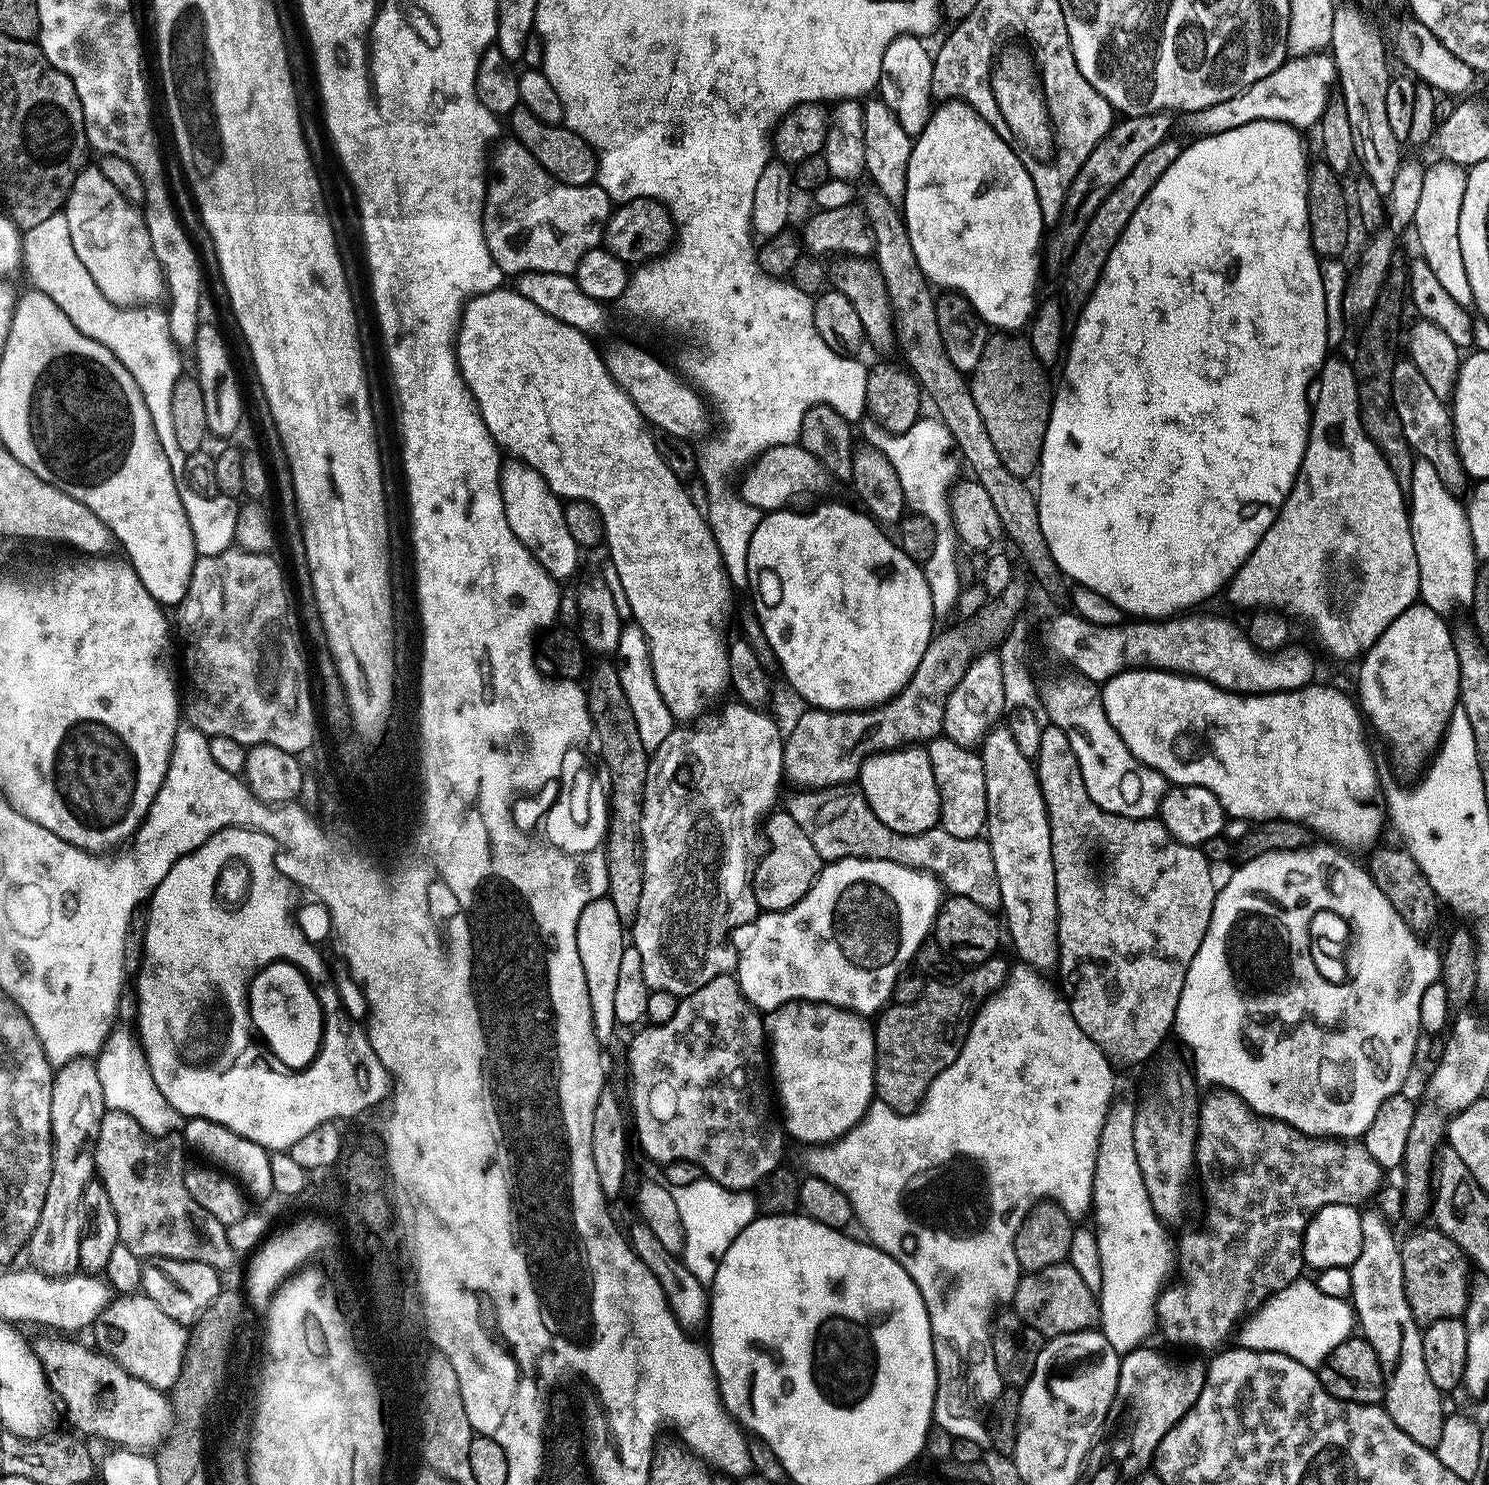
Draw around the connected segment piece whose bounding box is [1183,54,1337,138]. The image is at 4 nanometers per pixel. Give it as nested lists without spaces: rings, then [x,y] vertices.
[[[1306,54],[1289,58],[1282,67],[1274,70],[1274,74],[1258,78],[1258,82],[1234,94],[1234,98],[1226,98],[1226,102],[1218,102],[1214,106],[1187,113],[1183,117],[1184,124],[1196,138],[1222,134],[1226,130],[1234,130],[1238,126],[1246,126],[1259,120],[1279,120],[1282,124],[1290,124],[1298,130],[1305,130],[1304,128],[1310,127],[1312,123],[1315,125],[1321,119],[1330,97],[1328,87],[1331,84],[1333,87],[1336,77],[1336,64],[1331,55]]]

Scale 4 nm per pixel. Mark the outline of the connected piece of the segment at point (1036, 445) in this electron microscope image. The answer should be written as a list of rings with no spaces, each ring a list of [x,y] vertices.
[[[992,334],[982,350],[982,358],[978,358],[978,366],[974,366],[968,380],[968,389],[974,398],[974,406],[978,406],[982,426],[986,426],[986,435],[994,446],[994,454],[1002,458],[1002,466],[1006,466],[1010,474],[1021,478],[1035,477],[1040,467],[1040,455],[1054,399],[1054,388],[1048,385],[1047,374],[1045,366],[1032,349],[1031,339],[1024,337],[1023,340],[1020,334]]]

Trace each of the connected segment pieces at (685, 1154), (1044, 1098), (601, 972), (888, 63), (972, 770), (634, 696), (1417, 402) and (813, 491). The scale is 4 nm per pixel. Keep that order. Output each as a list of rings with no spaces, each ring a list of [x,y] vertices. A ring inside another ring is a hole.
[[[729,974],[727,976],[715,976],[710,982],[706,984],[706,986],[702,986],[702,990],[694,990],[694,994],[690,994],[689,996],[683,997],[679,1001],[680,1004],[676,1009],[672,1012],[672,1017],[669,1018],[665,1024],[660,1024],[657,1028],[644,1028],[640,1033],[637,1034],[636,1037],[632,1040],[632,1046],[629,1048],[628,1056],[629,1056],[629,1068],[632,1070],[632,1112],[636,1115],[636,1132],[634,1128],[634,1134],[640,1138],[640,1146],[644,1150],[645,1154],[649,1156],[652,1160],[657,1160],[660,1166],[669,1164],[670,1162],[674,1162],[675,1160],[685,1160],[686,1162],[694,1162],[696,1165],[700,1167],[701,1173],[707,1179],[713,1180],[714,1183],[720,1184],[723,1188],[733,1188],[735,1192],[743,1192],[745,1190],[755,1189],[756,1185],[760,1183],[760,1181],[766,1178],[766,1174],[770,1174],[775,1170],[775,1168],[781,1167],[782,1161],[780,1160],[784,1156],[784,1140],[786,1141],[786,1132],[782,1127],[781,1121],[780,1124],[776,1121],[776,1116],[772,1113],[772,1100],[774,1104],[774,1092],[770,1087],[770,1072],[766,1067],[766,1024],[764,1024],[760,1019],[762,1019],[761,1013],[752,1005],[748,999],[742,994],[742,990],[740,989],[740,981],[737,979],[735,975]]]
[[[1020,962],[1020,963],[1017,963],[1017,965],[1018,965],[1018,966],[1017,966],[1017,968],[1016,968],[1016,969],[1014,969],[1014,970],[1013,970],[1013,972],[1012,972],[1012,973],[1010,973],[1010,974],[1009,974],[1009,976],[1008,976],[1008,981],[1006,981],[1006,982],[1005,982],[1005,984],[1004,984],[1004,985],[1002,985],[1002,986],[1001,986],[1001,988],[1000,988],[1000,985],[999,985],[999,987],[997,987],[997,988],[996,988],[996,989],[995,989],[995,991],[993,991],[993,992],[992,992],[992,993],[991,993],[991,995],[989,995],[989,996],[988,996],[988,997],[987,997],[987,999],[985,999],[985,1000],[984,1000],[984,1001],[983,1001],[983,1003],[984,1003],[984,1002],[985,1002],[985,1004],[984,1004],[984,1005],[982,1005],[982,1006],[981,1006],[981,1008],[980,1008],[980,1005],[979,1005],[979,1008],[978,1008],[978,1011],[977,1011],[977,1012],[976,1012],[976,1013],[975,1013],[975,1015],[973,1015],[973,1018],[972,1018],[972,1026],[971,1026],[971,1028],[969,1028],[969,1029],[968,1029],[968,1037],[967,1037],[967,1038],[966,1038],[966,1042],[965,1042],[965,1043],[964,1043],[964,1045],[963,1045],[963,1046],[962,1046],[962,1050],[961,1050],[961,1051],[960,1051],[960,1053],[959,1053],[959,1054],[958,1054],[958,1058],[954,1058],[954,1062],[950,1062],[950,1066],[946,1066],[946,1070],[942,1070],[942,1074],[938,1074],[938,1078],[936,1078],[936,1079],[935,1079],[935,1080],[934,1080],[934,1082],[933,1082],[933,1083],[932,1083],[932,1084],[931,1084],[931,1086],[930,1086],[930,1087],[929,1087],[929,1088],[928,1088],[928,1095],[927,1095],[927,1096],[925,1096],[925,1097],[924,1097],[924,1099],[923,1099],[923,1101],[922,1101],[922,1103],[921,1103],[921,1104],[920,1104],[920,1105],[919,1105],[919,1107],[917,1107],[917,1109],[916,1109],[916,1111],[914,1111],[914,1112],[910,1112],[910,1113],[907,1113],[907,1114],[897,1114],[897,1112],[896,1112],[896,1111],[894,1111],[894,1110],[893,1110],[893,1109],[892,1109],[892,1108],[891,1108],[891,1107],[890,1107],[890,1106],[886,1106],[886,1105],[885,1105],[885,1104],[881,1104],[881,1103],[879,1103],[879,1102],[873,1102],[873,1103],[871,1103],[871,1104],[869,1104],[869,1105],[868,1105],[868,1111],[867,1111],[867,1112],[865,1112],[865,1113],[864,1113],[864,1117],[863,1117],[863,1118],[862,1118],[862,1119],[861,1119],[861,1120],[860,1120],[860,1121],[859,1121],[859,1122],[857,1122],[857,1124],[855,1124],[855,1125],[853,1125],[853,1127],[852,1127],[852,1128],[851,1128],[851,1129],[849,1129],[849,1131],[848,1131],[848,1132],[845,1132],[845,1133],[844,1133],[844,1135],[843,1135],[843,1136],[841,1136],[841,1137],[840,1137],[840,1138],[839,1138],[839,1139],[836,1139],[836,1140],[834,1140],[834,1141],[831,1141],[831,1142],[828,1142],[828,1143],[825,1143],[825,1144],[824,1144],[824,1145],[823,1145],[823,1146],[812,1146],[812,1147],[809,1147],[809,1148],[808,1148],[808,1149],[807,1149],[807,1151],[806,1151],[806,1152],[808,1152],[808,1153],[806,1153],[806,1154],[805,1154],[805,1156],[804,1156],[804,1164],[805,1164],[805,1166],[806,1166],[806,1167],[808,1167],[808,1169],[807,1169],[807,1171],[808,1171],[808,1172],[809,1172],[809,1173],[811,1173],[811,1175],[814,1175],[814,1176],[817,1176],[817,1177],[818,1177],[818,1178],[822,1178],[822,1179],[823,1179],[823,1180],[825,1180],[825,1181],[826,1181],[826,1182],[830,1182],[830,1186],[838,1186],[838,1190],[842,1190],[842,1194],[846,1194],[846,1198],[850,1198],[850,1206],[851,1206],[851,1207],[852,1207],[852,1215],[853,1215],[853,1217],[855,1217],[855,1219],[856,1219],[856,1220],[857,1220],[857,1221],[858,1221],[858,1224],[859,1224],[859,1220],[860,1220],[860,1224],[861,1224],[861,1226],[862,1226],[862,1227],[864,1227],[864,1228],[865,1228],[865,1230],[866,1230],[866,1231],[868,1231],[868,1236],[867,1236],[867,1239],[868,1239],[868,1240],[869,1240],[869,1241],[871,1241],[871,1243],[873,1243],[873,1244],[875,1244],[875,1245],[876,1245],[876,1247],[877,1247],[877,1248],[880,1248],[880,1249],[881,1249],[881,1250],[882,1250],[882,1251],[884,1251],[884,1253],[885,1253],[885,1254],[886,1254],[886,1255],[887,1255],[887,1256],[893,1256],[893,1258],[895,1258],[895,1260],[896,1260],[896,1261],[897,1261],[897,1262],[898,1262],[898,1263],[900,1263],[900,1265],[902,1265],[902,1267],[904,1267],[904,1269],[905,1269],[905,1270],[906,1270],[906,1274],[910,1274],[910,1278],[911,1278],[911,1279],[912,1279],[912,1280],[913,1280],[913,1282],[915,1282],[915,1284],[916,1284],[916,1285],[917,1285],[917,1286],[918,1286],[918,1290],[919,1290],[919,1291],[920,1291],[920,1293],[921,1293],[921,1294],[922,1294],[922,1298],[923,1298],[923,1299],[924,1299],[924,1305],[925,1305],[925,1306],[926,1306],[926,1310],[927,1310],[927,1311],[928,1311],[928,1317],[929,1317],[929,1318],[930,1318],[930,1326],[931,1326],[931,1327],[932,1327],[932,1345],[933,1345],[933,1346],[934,1346],[934,1358],[935,1358],[935,1359],[936,1359],[936,1401],[935,1401],[935,1402],[934,1402],[934,1406],[933,1406],[933,1407],[932,1407],[932,1411],[933,1411],[933,1413],[934,1413],[934,1420],[935,1420],[935,1423],[936,1423],[936,1424],[937,1424],[937,1425],[939,1425],[939,1424],[941,1424],[941,1426],[942,1426],[942,1427],[944,1427],[944,1428],[945,1428],[945,1430],[946,1430],[946,1431],[948,1431],[948,1433],[947,1433],[947,1435],[948,1435],[948,1436],[949,1436],[949,1437],[954,1437],[954,1436],[957,1436],[957,1437],[958,1437],[958,1438],[970,1438],[970,1439],[971,1439],[971,1441],[975,1441],[975,1442],[978,1442],[978,1443],[980,1443],[980,1444],[982,1444],[982,1445],[983,1445],[983,1446],[984,1446],[984,1445],[987,1445],[987,1444],[988,1444],[988,1443],[989,1443],[989,1439],[988,1439],[988,1430],[989,1430],[989,1425],[988,1425],[988,1424],[987,1424],[987,1423],[986,1423],[986,1416],[985,1416],[985,1413],[984,1413],[984,1416],[983,1416],[983,1414],[982,1414],[982,1413],[980,1413],[980,1411],[982,1411],[982,1410],[983,1410],[983,1408],[984,1408],[984,1411],[985,1411],[985,1409],[987,1409],[987,1408],[988,1408],[988,1407],[989,1407],[989,1405],[991,1405],[991,1403],[992,1403],[992,1401],[993,1401],[993,1400],[997,1400],[997,1398],[998,1398],[998,1397],[999,1397],[999,1396],[1000,1396],[1000,1393],[1001,1393],[1001,1392],[1003,1392],[1003,1391],[1004,1391],[1004,1389],[1005,1389],[1005,1387],[1006,1387],[1006,1385],[1005,1385],[1005,1382],[1004,1382],[1004,1379],[1002,1379],[1002,1378],[1001,1378],[1001,1377],[1000,1377],[1000,1375],[999,1375],[999,1374],[998,1374],[998,1362],[997,1362],[997,1361],[996,1361],[996,1345],[995,1345],[995,1343],[994,1343],[994,1317],[995,1317],[995,1316],[996,1316],[996,1315],[997,1315],[997,1312],[996,1312],[996,1307],[998,1307],[998,1306],[999,1306],[999,1304],[1004,1304],[1004,1303],[1006,1303],[1006,1302],[1007,1302],[1007,1300],[1008,1300],[1008,1303],[1009,1303],[1009,1302],[1012,1302],[1012,1301],[1015,1301],[1015,1299],[1016,1299],[1016,1281],[1017,1281],[1017,1279],[1018,1279],[1018,1265],[1017,1265],[1017,1263],[1016,1263],[1016,1235],[1017,1235],[1017,1234],[1018,1234],[1018,1230],[1019,1230],[1019,1229],[1020,1229],[1020,1227],[1021,1227],[1021,1226],[1022,1226],[1022,1222],[1023,1222],[1023,1221],[1024,1221],[1024,1219],[1025,1219],[1025,1218],[1026,1218],[1026,1214],[1027,1214],[1027,1213],[1028,1213],[1028,1211],[1029,1211],[1029,1210],[1030,1210],[1030,1209],[1032,1209],[1032,1205],[1033,1205],[1033,1204],[1035,1204],[1035,1203],[1037,1203],[1037,1202],[1040,1202],[1040,1201],[1043,1201],[1043,1200],[1044,1200],[1044,1199],[1045,1199],[1045,1198],[1053,1198],[1053,1199],[1054,1199],[1054,1200],[1055,1200],[1055,1201],[1056,1201],[1056,1202],[1057,1202],[1057,1203],[1060,1203],[1060,1205],[1061,1205],[1061,1206],[1062,1206],[1062,1208],[1063,1208],[1063,1209],[1064,1209],[1064,1210],[1066,1210],[1066,1214],[1067,1214],[1067,1215],[1068,1215],[1068,1216],[1069,1216],[1069,1217],[1070,1217],[1070,1219],[1071,1219],[1071,1220],[1073,1220],[1073,1221],[1074,1221],[1074,1222],[1080,1222],[1080,1219],[1082,1219],[1082,1218],[1083,1218],[1083,1216],[1084,1216],[1084,1215],[1086,1215],[1086,1214],[1087,1214],[1087,1212],[1088,1212],[1088,1215],[1089,1215],[1089,1212],[1090,1212],[1090,1209],[1091,1209],[1091,1208],[1092,1208],[1092,1207],[1093,1207],[1093,1203],[1092,1203],[1092,1183],[1093,1183],[1093,1182],[1094,1182],[1094,1170],[1095,1170],[1095,1169],[1096,1169],[1096,1151],[1097,1151],[1097,1150],[1098,1150],[1098,1142],[1099,1142],[1099,1141],[1100,1141],[1100,1131],[1101,1131],[1101,1130],[1102,1130],[1102,1126],[1103,1126],[1103,1125],[1104,1125],[1104,1120],[1105,1120],[1105,1119],[1106,1119],[1106,1118],[1107,1118],[1107,1117],[1108,1117],[1108,1109],[1109,1109],[1109,1107],[1110,1107],[1110,1103],[1111,1103],[1111,1102],[1112,1102],[1112,1101],[1113,1101],[1113,1098],[1114,1098],[1114,1095],[1113,1095],[1113,1096],[1112,1096],[1112,1086],[1113,1086],[1113,1084],[1114,1084],[1114,1080],[1113,1080],[1113,1078],[1112,1078],[1112,1068],[1113,1068],[1113,1065],[1112,1065],[1112,1064],[1111,1064],[1111,1063],[1110,1063],[1110,1061],[1109,1061],[1109,1059],[1108,1059],[1108,1057],[1107,1057],[1107,1055],[1105,1055],[1105,1053],[1103,1053],[1103,1052],[1101,1052],[1101,1051],[1100,1051],[1100,1047],[1099,1047],[1099,1046],[1098,1046],[1098,1045],[1097,1045],[1097,1044],[1095,1044],[1095,1043],[1094,1043],[1094,1042],[1093,1042],[1093,1040],[1091,1040],[1091,1038],[1089,1038],[1089,1036],[1087,1036],[1087,1034],[1086,1034],[1086,1033],[1084,1033],[1084,1031],[1083,1031],[1083,1030],[1081,1030],[1081,1028],[1080,1028],[1080,1027],[1078,1027],[1078,1025],[1077,1025],[1077,1024],[1073,1024],[1073,1022],[1072,1022],[1072,1018],[1071,1018],[1071,1015],[1069,1015],[1069,1013],[1068,1013],[1068,1012],[1067,1012],[1067,1011],[1064,1011],[1064,1010],[1061,1010],[1061,1012],[1059,1012],[1059,1010],[1058,1010],[1058,1009],[1056,1009],[1056,1004],[1055,1004],[1055,1002],[1054,1002],[1054,1001],[1052,1001],[1052,1000],[1051,1000],[1051,998],[1050,998],[1050,997],[1048,997],[1048,996],[1047,996],[1047,994],[1046,994],[1046,993],[1044,993],[1044,988],[1043,988],[1043,986],[1042,986],[1042,985],[1040,985],[1040,980],[1041,980],[1041,977],[1040,977],[1040,976],[1039,976],[1039,975],[1038,975],[1038,973],[1037,973],[1037,971],[1036,971],[1036,969],[1034,969],[1034,968],[1029,968],[1029,967],[1028,967],[1028,965],[1027,965],[1027,964],[1025,964],[1025,963],[1023,963],[1023,962]],[[952,1226],[960,1226],[960,1234],[956,1234],[956,1232],[940,1232],[940,1240],[938,1240],[938,1236],[936,1236],[936,1234],[932,1234],[932,1232],[934,1232],[934,1230],[948,1230],[948,1228],[952,1228]]]
[[[603,896],[587,904],[576,923],[576,941],[590,994],[593,1028],[597,1040],[604,1044],[616,1028],[615,994],[622,954],[626,947],[626,928],[612,900]]]
[[[899,36],[882,58],[882,74],[878,85],[879,99],[884,101],[900,123],[902,130],[913,138],[919,136],[934,111],[932,95],[932,62],[930,52],[924,49],[925,41],[918,36]],[[933,103],[933,104],[932,104]]]
[[[943,734],[928,741],[926,751],[934,770],[934,782],[938,782],[940,799],[939,827],[954,838],[977,838],[988,823],[988,799],[986,798],[986,774],[980,752],[958,746]]]
[[[638,626],[624,627],[614,660],[615,663],[620,663],[615,665],[614,670],[620,676],[622,690],[626,690],[626,702],[630,702],[630,710],[634,710],[634,722],[638,722],[638,734],[642,738],[642,746],[646,746],[649,754],[659,753],[674,730],[674,721],[666,702],[662,702],[658,682],[654,682],[648,639],[642,629]]]
[[[1415,371],[1409,373],[1405,378],[1393,379],[1392,405],[1396,407],[1407,447],[1419,459],[1428,460],[1430,466],[1434,466],[1434,470],[1438,470],[1438,478],[1442,478],[1442,486],[1446,486],[1446,490],[1450,490],[1450,494],[1454,494],[1458,498],[1463,497],[1463,492],[1469,491],[1470,477],[1464,470],[1464,463],[1460,460],[1449,405],[1440,400],[1438,394],[1434,394],[1434,390],[1430,390],[1426,378],[1422,378],[1422,374]]]
[[[799,443],[771,448],[748,471],[748,477],[744,480],[743,503],[752,505],[756,510],[764,508],[765,513],[787,509],[791,505],[788,503],[799,496],[820,496],[827,490],[830,481],[830,473],[822,467],[818,458],[801,448]]]

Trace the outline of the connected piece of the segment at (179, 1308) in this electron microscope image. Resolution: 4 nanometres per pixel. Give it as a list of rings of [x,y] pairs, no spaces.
[[[150,1256],[141,1263],[141,1268],[140,1292],[148,1296],[150,1302],[154,1302],[158,1310],[162,1310],[162,1314],[185,1326],[195,1324],[196,1319],[212,1305],[216,1295],[222,1291],[221,1273],[206,1262]]]

